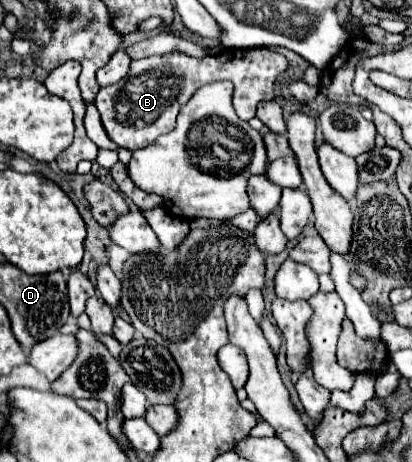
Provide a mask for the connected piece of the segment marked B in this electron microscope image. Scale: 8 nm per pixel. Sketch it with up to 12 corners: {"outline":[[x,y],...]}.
{"outline":[[273,49],[131,61],[99,91],[109,139],[135,151],[175,129],[191,93],[235,85],[239,119],[275,97]]}

